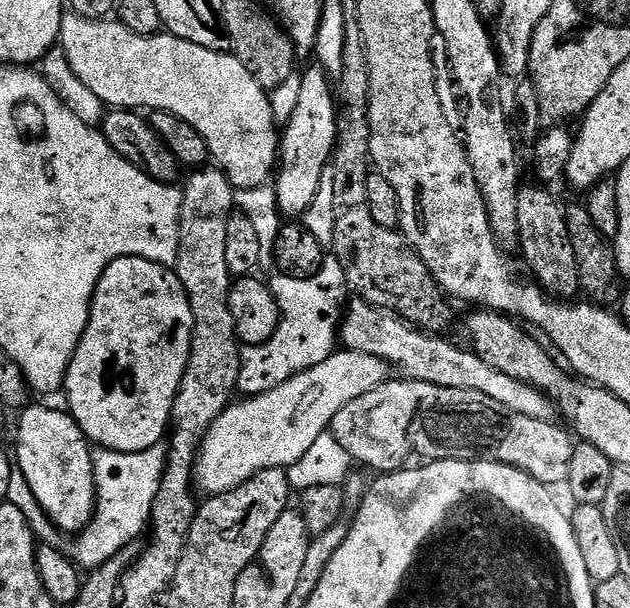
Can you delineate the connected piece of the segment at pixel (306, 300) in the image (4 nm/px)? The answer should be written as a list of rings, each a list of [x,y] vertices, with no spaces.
[[[332,255],[326,256],[314,277],[295,279],[284,275],[274,276],[271,288],[280,305],[280,321],[271,339],[262,345],[244,346],[241,355],[238,390],[242,394],[258,397],[271,391],[287,379],[299,375],[304,369],[319,367],[338,348],[341,318],[347,308],[351,290],[347,275]]]

